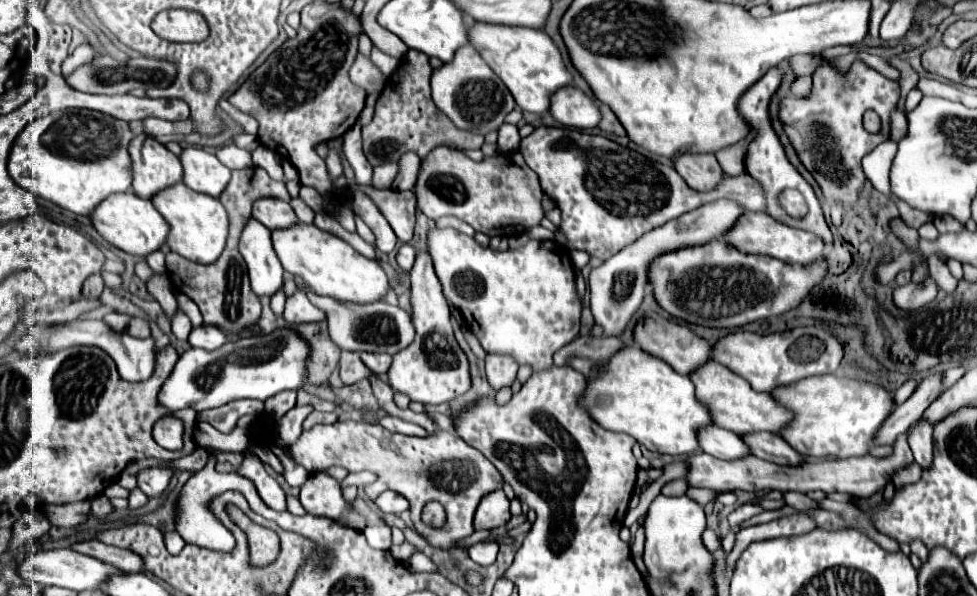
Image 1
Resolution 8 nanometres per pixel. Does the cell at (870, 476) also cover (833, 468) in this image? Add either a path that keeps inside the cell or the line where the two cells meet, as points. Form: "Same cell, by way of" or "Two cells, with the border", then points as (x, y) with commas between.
Same cell, by way of (852, 475)

